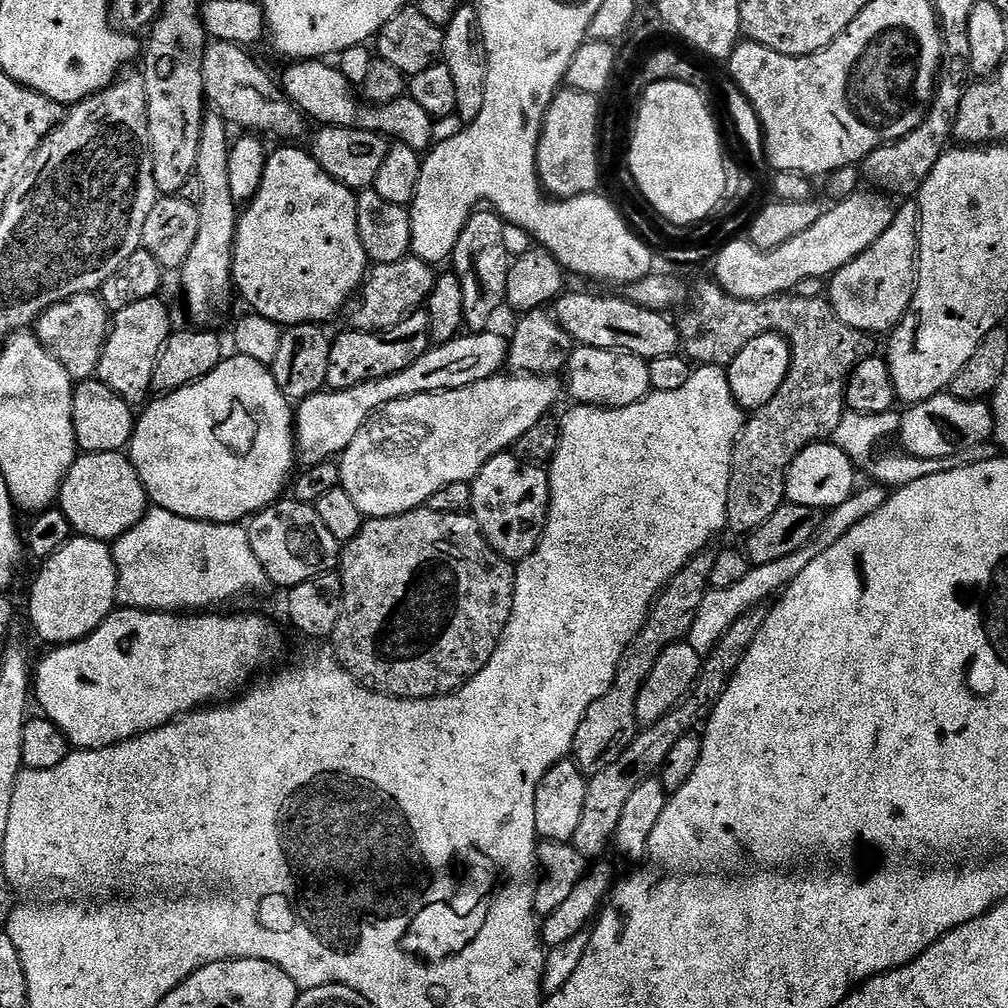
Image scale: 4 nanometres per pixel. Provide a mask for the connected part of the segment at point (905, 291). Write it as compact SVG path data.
M904 202L895 209L892 224L858 258L833 272L826 288L826 296L832 305L834 314L846 326L859 332L877 334L891 333L900 325L900 320L908 312L912 295L916 289L916 266L918 263L918 245L920 242L920 205L916 202Z

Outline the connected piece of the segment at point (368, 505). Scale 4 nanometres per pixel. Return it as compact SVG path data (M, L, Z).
M497 376L480 383L474 383L468 387L462 389L456 389L454 391L437 392L435 394L416 395L412 397L406 397L404 399L398 399L394 402L390 402L383 407L380 407L375 413L373 413L363 426L358 430L356 436L350 442L349 446L341 453L338 460L338 467L340 471L339 485L350 496L350 498L356 504L356 508L366 518L386 518L401 515L402 513L408 513L416 508L423 507L431 496L438 493L439 490L444 489L448 485L454 483L469 483L474 479L480 469L487 464L489 460L498 454L511 449L518 439L520 439L534 424L542 418L549 415L549 410L556 402L558 394L562 392L562 386L557 382L558 378L554 376L543 377L529 377L529 376Z

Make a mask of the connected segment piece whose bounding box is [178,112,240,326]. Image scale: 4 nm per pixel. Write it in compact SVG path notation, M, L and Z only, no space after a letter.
M215 112L205 115L194 173L202 187L202 200L197 206L200 223L190 254L178 272L188 310L202 326L217 320L232 295L232 253L240 212L230 192L228 162L232 144L227 130L228 124L221 115Z

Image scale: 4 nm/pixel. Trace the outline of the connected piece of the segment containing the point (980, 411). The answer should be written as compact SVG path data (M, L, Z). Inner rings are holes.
M941 394L931 396L929 400L921 404L911 405L905 412L908 413L900 416L899 447L914 458L926 458L927 460L945 460L951 456L960 458L966 450L989 443L994 436L991 407L979 400L959 400L950 394Z

